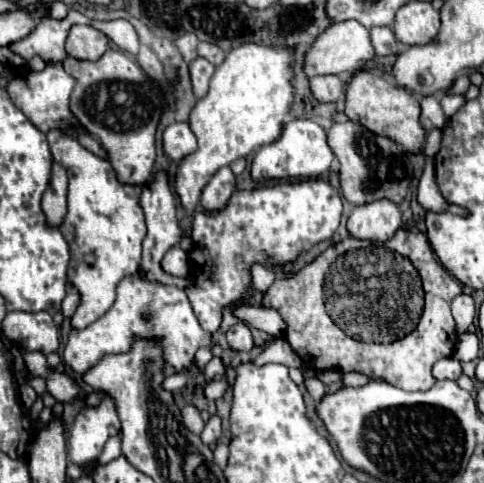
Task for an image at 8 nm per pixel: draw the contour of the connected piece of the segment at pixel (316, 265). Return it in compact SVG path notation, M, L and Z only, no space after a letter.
M400 228L390 240L382 245L399 254L404 254L420 274L424 290L424 308L416 330L412 334L408 334L408 338L395 340L388 344L367 343L348 338L332 322L332 318L328 318L328 314L324 310L322 284L324 284L324 274L328 272L328 266L340 254L344 254L344 250L356 250L364 244L371 244L371 241L358 240L350 236L335 246L326 248L312 264L302 268L292 278L274 280L270 290L264 294L262 304L264 304L264 308L274 308L280 312L280 316L288 324L286 340L296 350L296 354L304 360L304 366L308 366L316 372L324 372L330 368L342 370L342 372L360 372L370 378L386 380L388 384L402 388L402 390L428 390L436 382L430 374L432 364L440 358L452 356L456 340L458 340L458 334L454 328L454 318L450 314L450 302L454 300L454 296L458 296L462 292L458 278L452 276L440 264L428 238L422 232L408 232L408 230Z

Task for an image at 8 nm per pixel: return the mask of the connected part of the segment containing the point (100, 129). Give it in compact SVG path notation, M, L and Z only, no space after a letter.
M106 50L96 62L64 58L62 66L76 78L76 86L70 96L70 110L80 126L96 136L108 154L112 168L120 182L144 184L150 180L156 160L154 134L160 116L168 108L170 96L174 96L176 80L166 84L148 78L148 74L122 50Z

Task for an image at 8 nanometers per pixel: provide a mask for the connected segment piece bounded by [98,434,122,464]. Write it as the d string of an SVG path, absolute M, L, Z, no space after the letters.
M114 434L108 442L106 442L106 446L104 446L104 450L102 450L102 454L100 454L100 458L98 458L98 462L102 462L102 464L106 464L106 462L110 462L110 460L114 460L114 458L118 458L120 456L120 434Z

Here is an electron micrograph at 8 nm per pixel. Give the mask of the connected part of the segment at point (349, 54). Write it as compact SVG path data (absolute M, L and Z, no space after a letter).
M344 20L330 24L322 34L316 36L314 44L308 48L304 56L304 74L306 78L314 76L326 76L326 74L342 74L342 72L356 72L366 62L374 58L374 48L370 42L370 32L366 26L362 26L356 20Z

